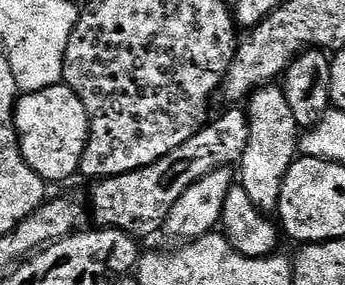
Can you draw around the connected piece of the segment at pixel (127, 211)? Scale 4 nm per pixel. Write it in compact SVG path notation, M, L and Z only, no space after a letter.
M243 111L224 112L216 121L205 123L182 146L170 150L158 162L121 176L105 176L97 179L92 188L90 220L100 228L117 228L120 232L152 232L163 229L164 220L170 214L170 206L215 168L239 165L248 141L248 117Z

